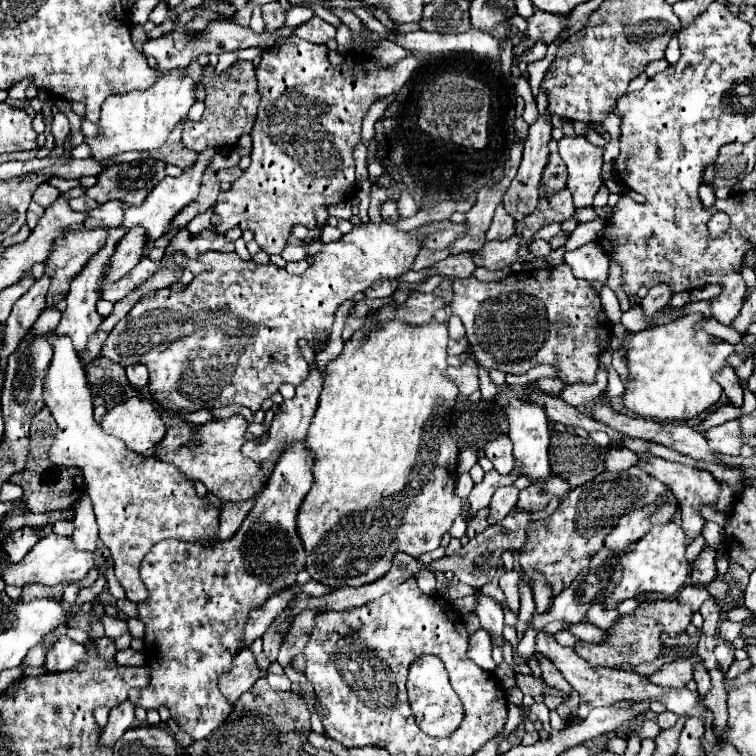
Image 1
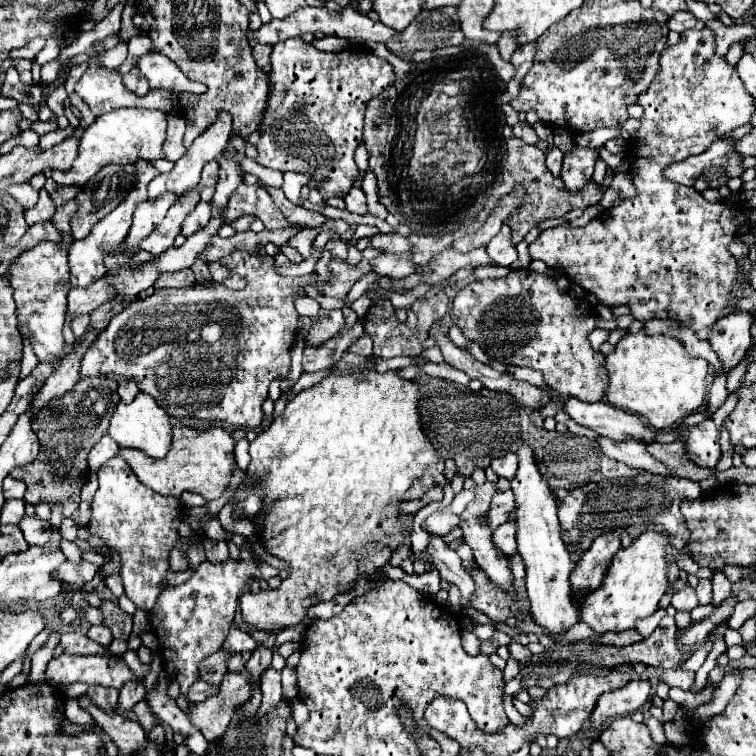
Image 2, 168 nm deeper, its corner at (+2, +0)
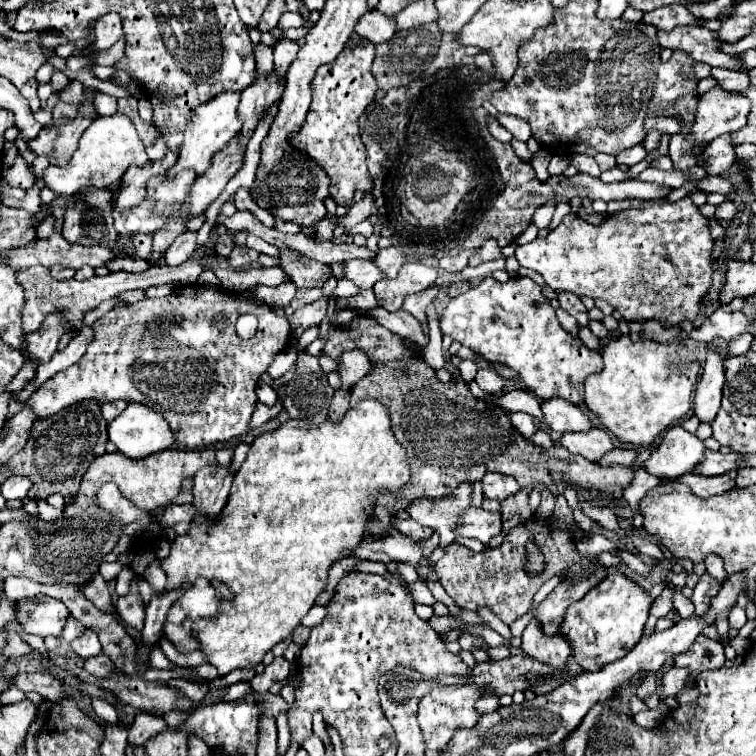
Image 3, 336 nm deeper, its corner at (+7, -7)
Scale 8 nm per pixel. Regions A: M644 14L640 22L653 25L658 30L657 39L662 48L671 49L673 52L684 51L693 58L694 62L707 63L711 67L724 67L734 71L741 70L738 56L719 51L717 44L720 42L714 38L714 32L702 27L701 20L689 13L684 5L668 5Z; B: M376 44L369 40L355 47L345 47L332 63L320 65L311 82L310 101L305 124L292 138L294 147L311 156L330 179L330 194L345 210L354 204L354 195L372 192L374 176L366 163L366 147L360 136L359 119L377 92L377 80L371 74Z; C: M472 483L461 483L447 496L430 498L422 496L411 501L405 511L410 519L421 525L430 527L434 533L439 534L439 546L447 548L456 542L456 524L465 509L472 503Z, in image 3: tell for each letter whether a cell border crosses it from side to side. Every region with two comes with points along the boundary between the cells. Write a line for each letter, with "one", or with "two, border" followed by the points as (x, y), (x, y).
A: two, border (700, 26), (692, 24), (678, 25), (668, 30), (658, 30)
B: one
C: one

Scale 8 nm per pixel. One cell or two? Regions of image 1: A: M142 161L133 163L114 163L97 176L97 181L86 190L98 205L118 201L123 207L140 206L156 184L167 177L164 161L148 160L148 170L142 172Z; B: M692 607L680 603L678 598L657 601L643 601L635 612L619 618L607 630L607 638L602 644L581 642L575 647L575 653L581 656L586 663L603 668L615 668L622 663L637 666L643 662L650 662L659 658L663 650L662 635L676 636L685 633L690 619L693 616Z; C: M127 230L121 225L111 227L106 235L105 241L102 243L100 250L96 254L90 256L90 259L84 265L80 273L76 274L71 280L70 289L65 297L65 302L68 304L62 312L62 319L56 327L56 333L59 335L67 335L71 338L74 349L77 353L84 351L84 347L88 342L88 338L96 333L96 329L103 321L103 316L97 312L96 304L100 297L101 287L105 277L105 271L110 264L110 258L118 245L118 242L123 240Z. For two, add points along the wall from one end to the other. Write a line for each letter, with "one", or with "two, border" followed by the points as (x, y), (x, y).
A: one
B: one
C: one

